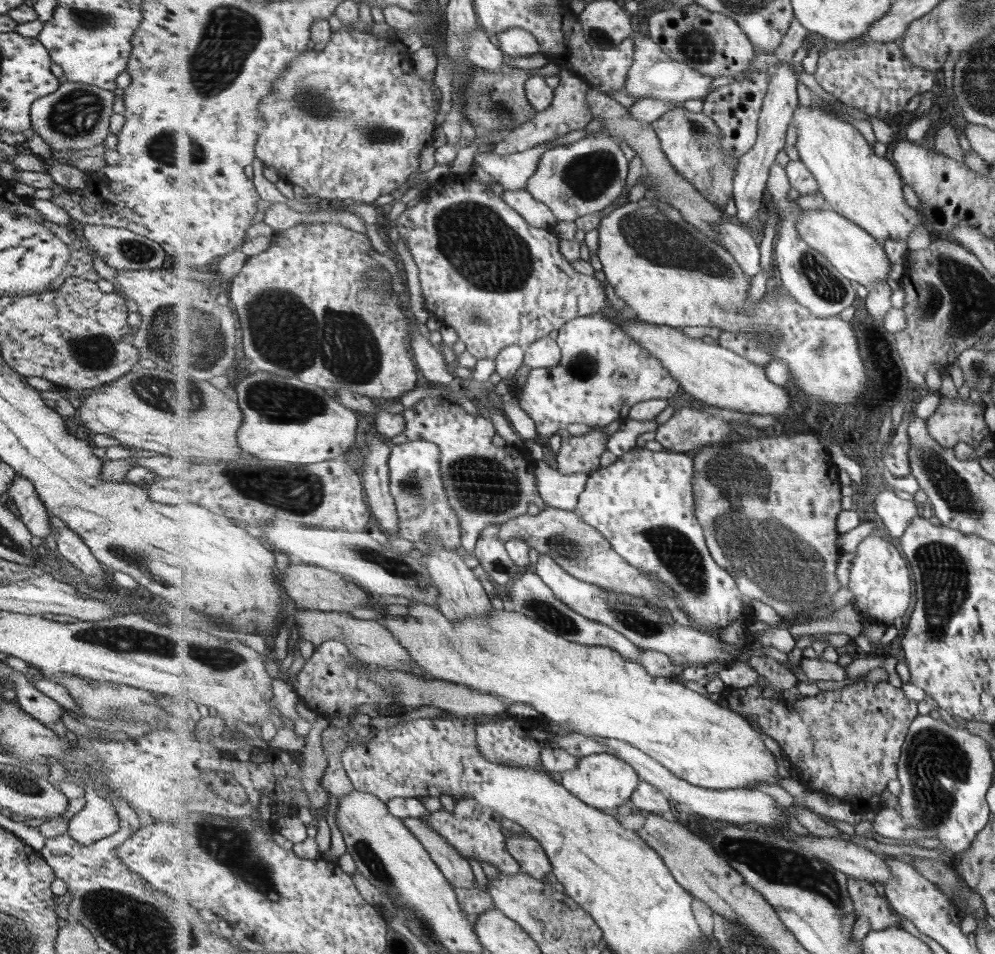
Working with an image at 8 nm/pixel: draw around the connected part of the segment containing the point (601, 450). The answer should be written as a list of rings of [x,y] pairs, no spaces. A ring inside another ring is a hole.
[[[595,426],[593,431],[589,431],[583,435],[563,437],[561,438],[561,447],[557,453],[556,462],[558,469],[563,474],[579,474],[579,473],[591,473],[599,469],[598,462],[601,462],[601,456],[605,454],[605,450],[608,450],[609,434],[605,433],[605,426]]]

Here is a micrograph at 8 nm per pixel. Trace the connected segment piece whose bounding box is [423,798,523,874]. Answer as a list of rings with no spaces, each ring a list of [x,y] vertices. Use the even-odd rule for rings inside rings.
[[[473,798],[455,801],[453,812],[439,809],[425,816],[423,819],[429,823],[433,831],[444,836],[463,857],[492,864],[502,874],[519,874],[523,872],[520,862],[509,852],[508,837],[503,830],[503,816],[496,814],[494,808],[483,806]]]

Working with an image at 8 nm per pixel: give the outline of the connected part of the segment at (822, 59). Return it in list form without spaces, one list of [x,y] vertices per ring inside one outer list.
[[[901,38],[893,42],[873,42],[847,50],[831,46],[819,53],[817,69],[813,76],[825,91],[832,94],[840,102],[857,108],[867,115],[880,119],[892,118],[889,120],[894,120],[893,118],[902,114],[915,96],[929,92],[933,88],[933,84],[936,84],[936,78],[932,71],[915,66],[911,58],[908,58],[903,49]]]

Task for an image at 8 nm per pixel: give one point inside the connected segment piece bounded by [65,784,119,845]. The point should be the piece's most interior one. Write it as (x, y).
(96, 819)

